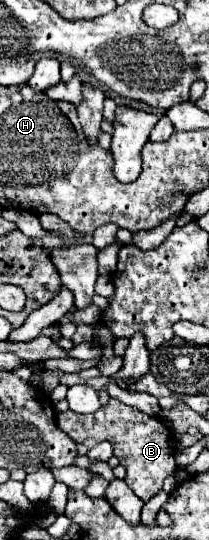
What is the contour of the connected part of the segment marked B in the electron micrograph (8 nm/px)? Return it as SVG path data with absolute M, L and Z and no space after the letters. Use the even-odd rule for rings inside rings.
M110 398L106 406L92 414L76 414L72 410L62 412L56 416L56 424L60 430L64 430L74 442L86 444L92 448L98 442L110 442L114 446L114 456L120 460L120 464L126 468L126 484L140 496L142 502L148 502L154 494L162 490L162 482L166 476L172 476L176 472L174 462L174 446L172 446L172 432L158 416L148 416L132 406L122 404L116 398Z

